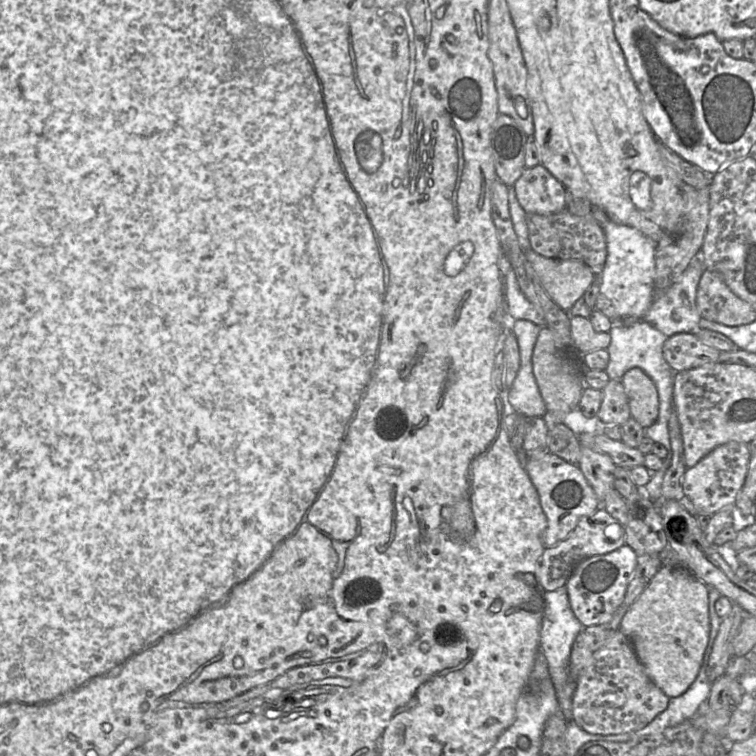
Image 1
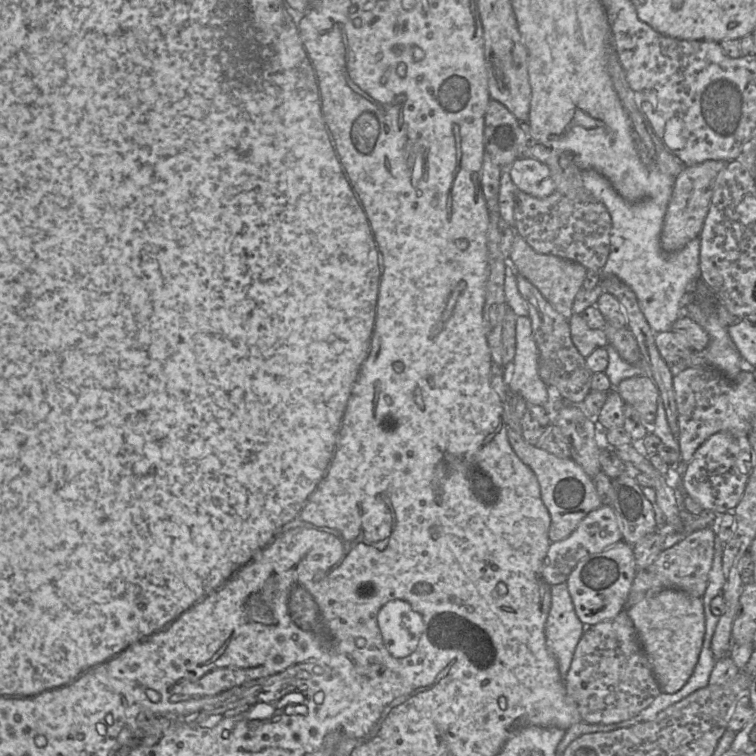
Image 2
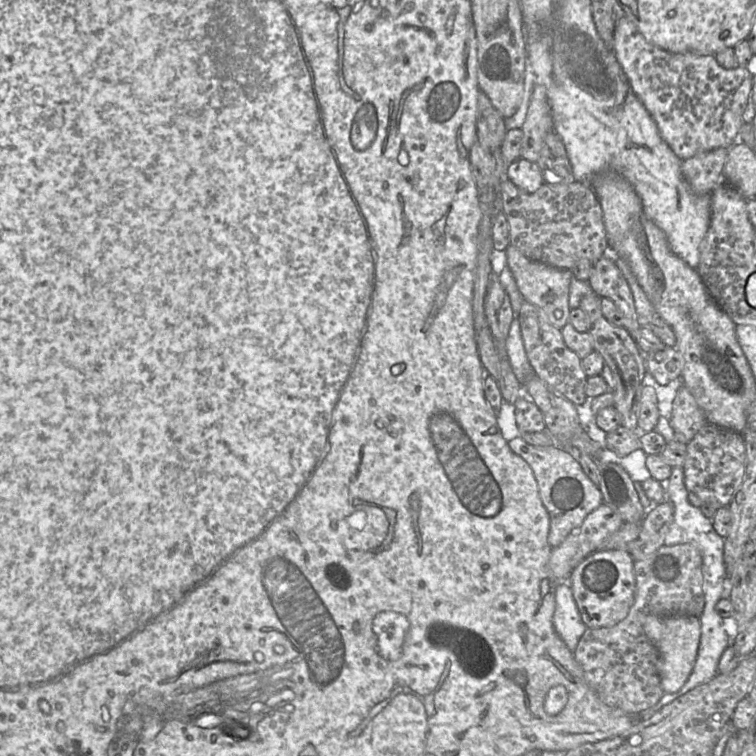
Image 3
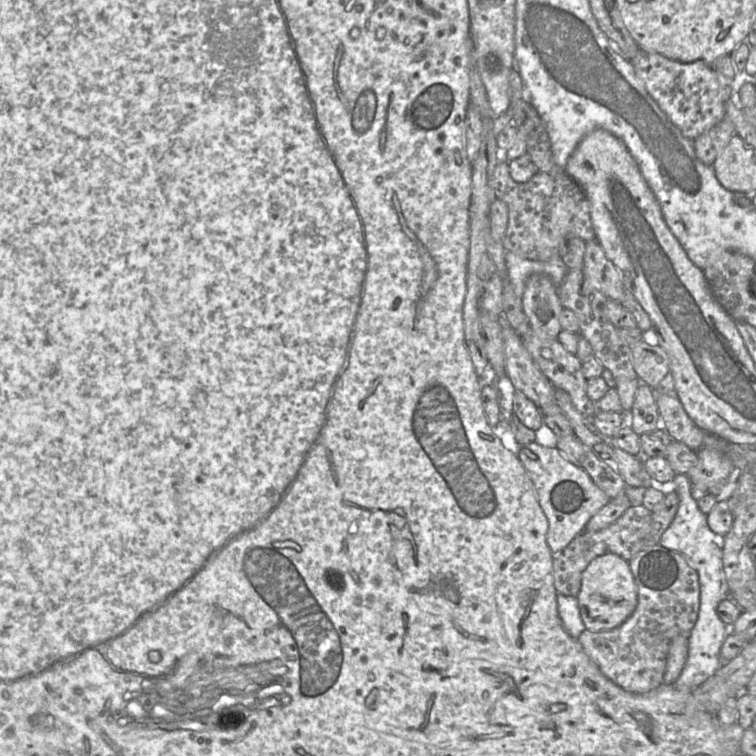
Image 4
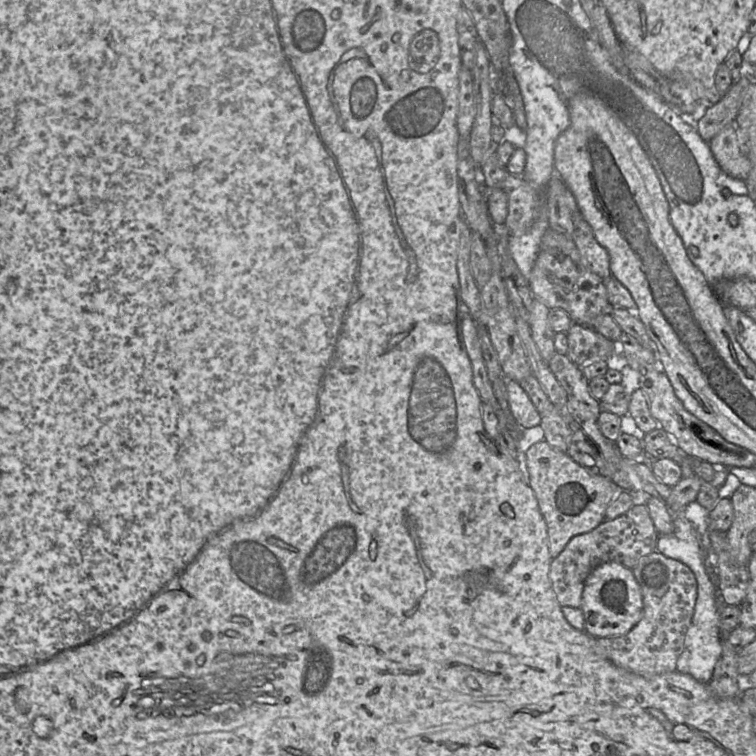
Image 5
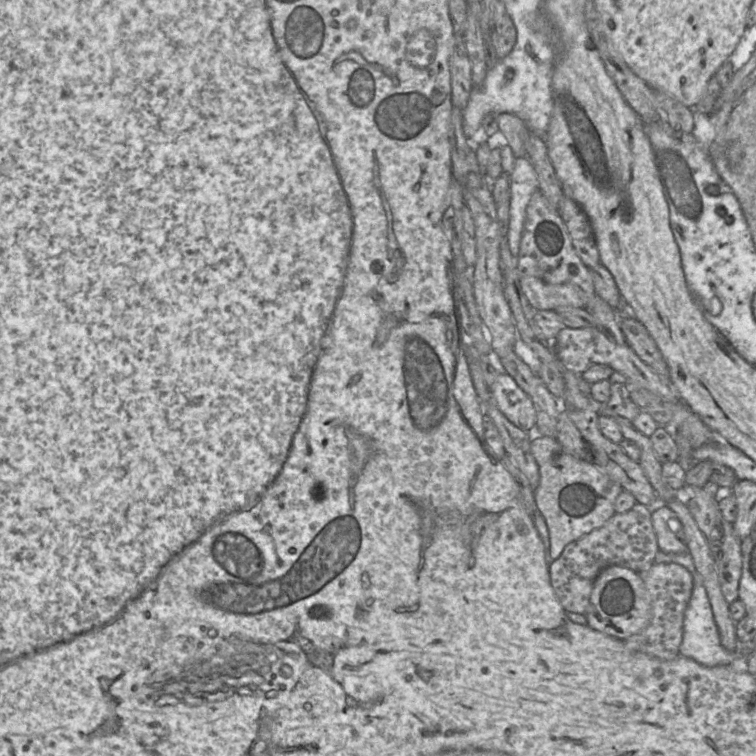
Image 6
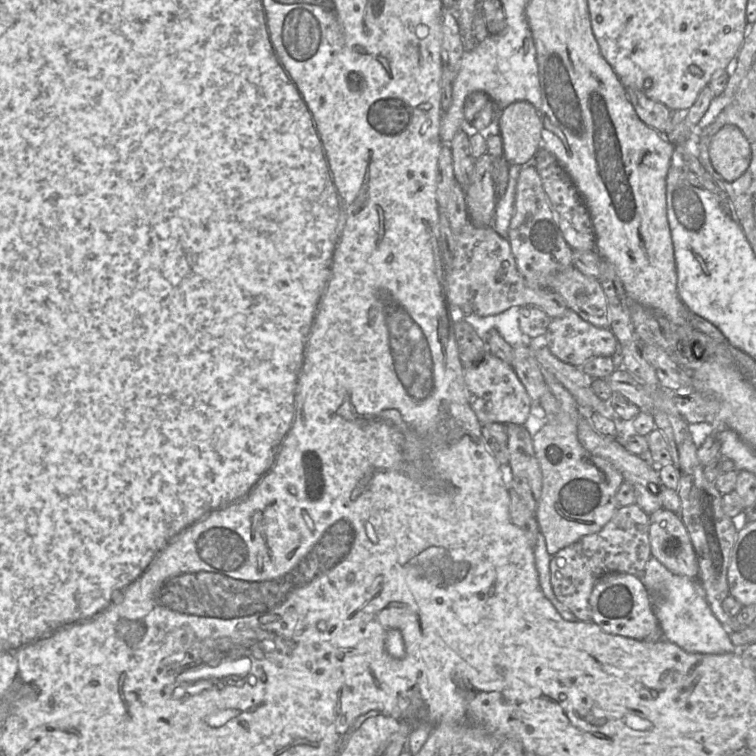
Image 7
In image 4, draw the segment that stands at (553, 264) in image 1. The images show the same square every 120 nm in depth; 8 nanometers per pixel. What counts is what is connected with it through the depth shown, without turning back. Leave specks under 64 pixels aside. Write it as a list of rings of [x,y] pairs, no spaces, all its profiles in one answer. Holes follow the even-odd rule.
[[[544,274],[530,276],[521,300],[530,327],[542,337],[558,339],[563,330],[559,318],[564,308],[552,280]]]

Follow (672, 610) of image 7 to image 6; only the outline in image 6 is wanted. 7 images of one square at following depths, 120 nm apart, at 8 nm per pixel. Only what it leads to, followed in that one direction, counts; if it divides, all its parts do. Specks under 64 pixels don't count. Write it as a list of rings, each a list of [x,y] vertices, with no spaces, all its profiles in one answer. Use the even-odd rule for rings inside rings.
[[[658,550],[654,558],[654,563],[671,562],[684,566],[693,577],[693,590],[684,614],[683,638],[680,645],[680,655],[690,658],[705,667],[737,665],[738,663],[743,663],[742,647],[739,647],[739,649],[735,652],[731,652],[726,650],[721,645],[720,636],[714,620],[710,601],[703,585],[702,578],[695,568],[691,555],[688,553],[688,551],[676,554],[666,553]]]

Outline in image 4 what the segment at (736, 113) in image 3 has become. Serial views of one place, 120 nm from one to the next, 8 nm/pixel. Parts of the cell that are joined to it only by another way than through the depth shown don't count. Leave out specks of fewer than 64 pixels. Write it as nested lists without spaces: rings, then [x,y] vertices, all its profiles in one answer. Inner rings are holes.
[[[640,51],[629,61],[650,96],[686,138],[694,141],[725,117],[733,80],[718,75],[713,65],[703,60],[683,63],[646,51]]]

